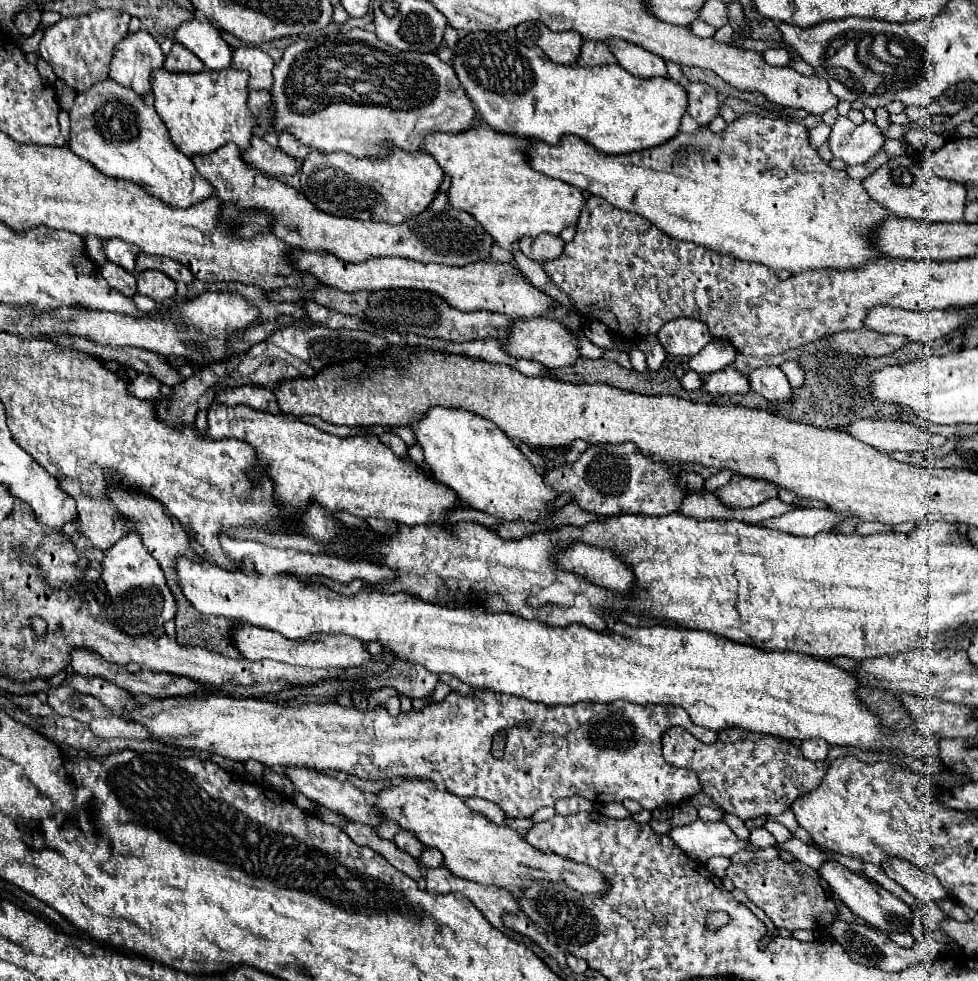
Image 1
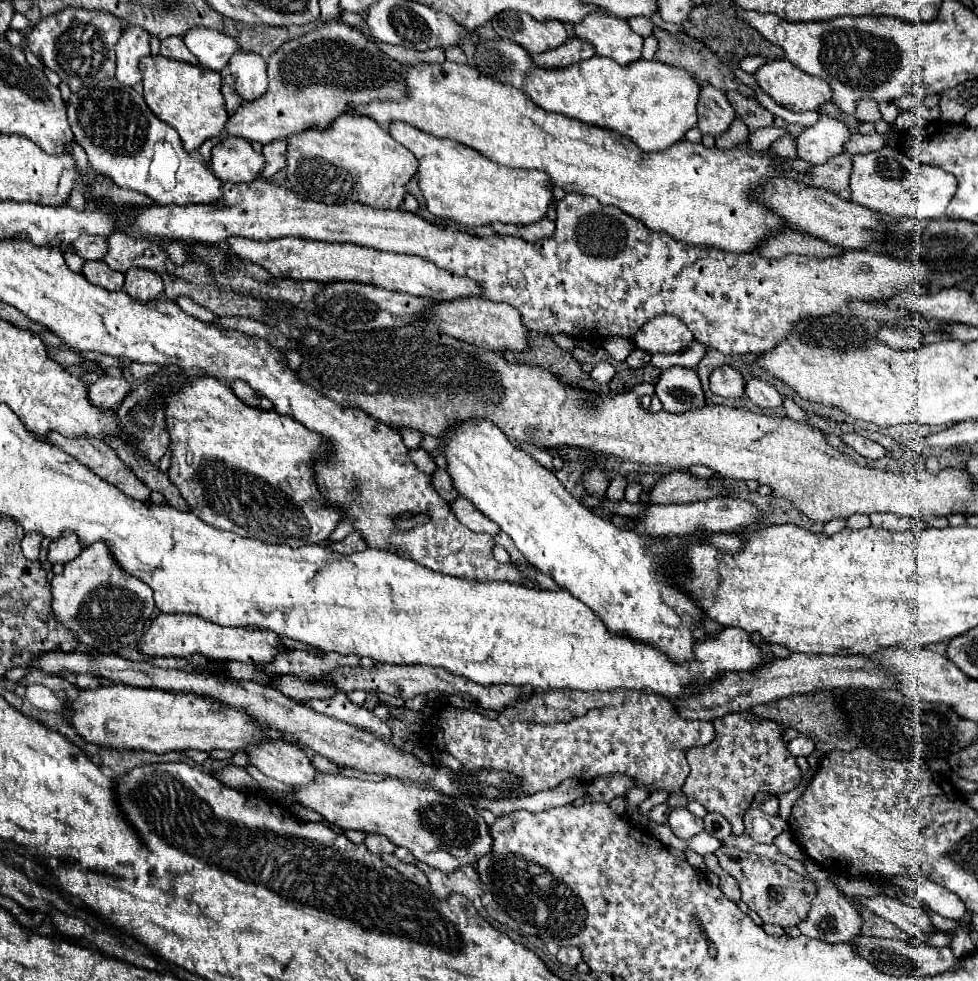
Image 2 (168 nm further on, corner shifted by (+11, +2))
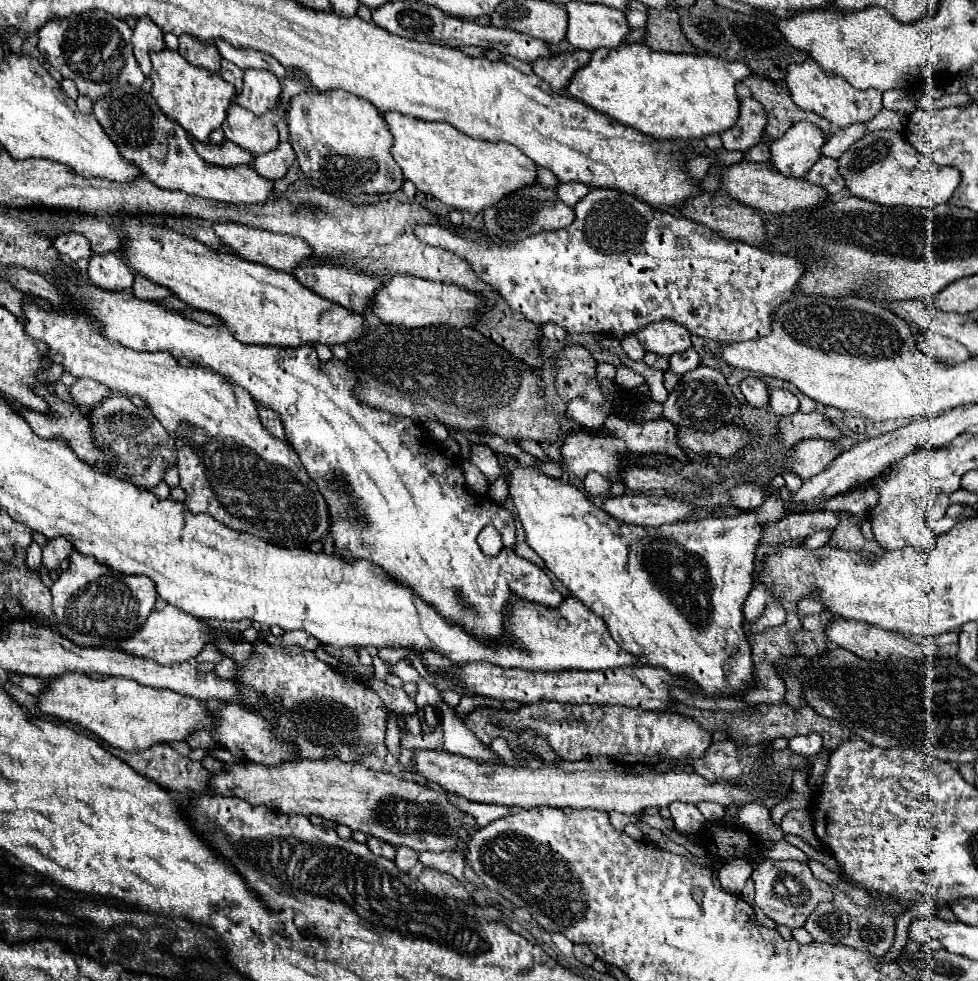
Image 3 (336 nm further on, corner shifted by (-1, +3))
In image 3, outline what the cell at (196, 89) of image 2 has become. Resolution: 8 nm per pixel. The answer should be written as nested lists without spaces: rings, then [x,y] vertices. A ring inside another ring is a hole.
[[[163,48],[159,52],[151,50],[149,54],[153,62],[153,68],[149,74],[153,86],[149,94],[155,98],[155,102],[159,104],[159,108],[169,120],[175,120],[177,124],[181,124],[199,142],[207,142],[209,132],[213,128],[219,128],[227,118],[227,108],[235,96],[233,84],[225,82],[217,72],[207,72],[203,68],[191,66],[175,50]]]

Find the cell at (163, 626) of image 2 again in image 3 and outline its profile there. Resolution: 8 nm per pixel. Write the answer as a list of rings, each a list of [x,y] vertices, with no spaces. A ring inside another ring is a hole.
[[[165,606],[161,612],[153,610],[153,614],[147,618],[145,626],[137,630],[137,634],[125,638],[123,642],[117,642],[117,648],[137,656],[137,658],[151,658],[153,662],[161,666],[173,666],[177,662],[185,662],[189,658],[195,658],[207,642],[213,640],[213,628],[203,624],[201,620],[193,618],[191,614],[185,614],[183,610],[177,610],[173,606]]]

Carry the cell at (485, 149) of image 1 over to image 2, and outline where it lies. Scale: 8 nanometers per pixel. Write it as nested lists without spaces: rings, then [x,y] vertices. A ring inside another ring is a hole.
[[[393,121],[391,123],[391,137],[399,141],[403,147],[407,147],[419,161],[419,187],[423,191],[427,209],[431,215],[455,221],[465,227],[479,227],[479,225],[491,225],[495,221],[511,223],[511,225],[529,225],[541,221],[549,207],[555,203],[553,197],[553,181],[549,181],[549,175],[543,171],[527,171],[527,169],[509,169],[503,165],[493,163],[491,159],[483,157],[479,151],[471,147],[463,147],[461,143],[455,143],[451,139],[439,139],[435,135],[429,135],[417,127],[411,127],[409,123]]]

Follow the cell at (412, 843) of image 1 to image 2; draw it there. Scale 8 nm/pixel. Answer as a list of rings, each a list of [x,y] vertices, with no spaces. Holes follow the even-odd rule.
[[[369,835],[369,837],[365,839],[365,845],[367,845],[367,849],[369,849],[371,853],[375,853],[375,855],[395,853],[395,849],[397,849],[397,845],[389,843],[389,839],[381,839],[381,835]]]

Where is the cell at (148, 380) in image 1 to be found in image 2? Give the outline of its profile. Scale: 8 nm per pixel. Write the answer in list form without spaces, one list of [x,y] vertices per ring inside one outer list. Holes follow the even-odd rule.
[[[103,377],[93,387],[89,387],[89,401],[97,407],[117,407],[125,395],[129,395],[131,387],[125,377]]]

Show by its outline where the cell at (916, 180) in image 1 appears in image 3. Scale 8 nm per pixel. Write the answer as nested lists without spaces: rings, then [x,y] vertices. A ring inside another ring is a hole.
[[[893,130],[867,132],[861,140],[853,142],[837,162],[849,192],[883,206],[933,208],[947,202],[961,182],[957,168],[935,164],[929,156],[915,150],[901,132]]]

